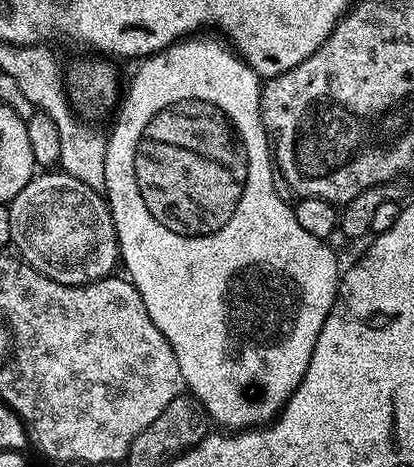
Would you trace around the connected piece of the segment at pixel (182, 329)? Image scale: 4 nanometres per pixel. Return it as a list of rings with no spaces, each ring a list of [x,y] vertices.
[[[192,34],[173,42],[161,52],[143,57],[137,64],[140,65],[132,81],[129,84],[127,81],[126,91],[119,101],[120,113],[116,116],[116,125],[112,133],[107,133],[108,145],[104,155],[106,182],[103,195],[108,201],[108,209],[112,211],[116,240],[120,243],[120,260],[122,268],[125,268],[123,271],[138,290],[142,302],[146,302],[146,314],[154,318],[154,326],[158,326],[170,342],[174,358],[178,358],[178,367],[182,370],[185,389],[200,399],[209,417],[215,423],[217,420],[220,423],[217,425],[224,430],[261,427],[275,420],[284,409],[284,403],[292,397],[294,390],[298,390],[306,374],[306,366],[310,366],[318,334],[339,293],[342,267],[336,261],[336,252],[328,240],[314,238],[314,234],[298,226],[295,207],[278,191],[270,137],[260,113],[262,78],[249,64],[245,64],[243,58],[237,56],[219,35]]]

